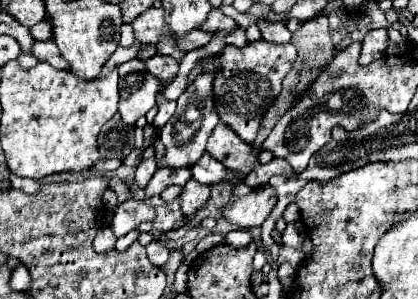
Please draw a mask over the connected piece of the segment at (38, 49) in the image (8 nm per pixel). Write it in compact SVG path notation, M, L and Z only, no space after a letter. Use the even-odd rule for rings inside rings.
M52 39L48 41L34 41L32 43L32 55L38 61L46 61L56 69L66 69L66 61L62 61L62 57L58 57L58 47L54 45Z

